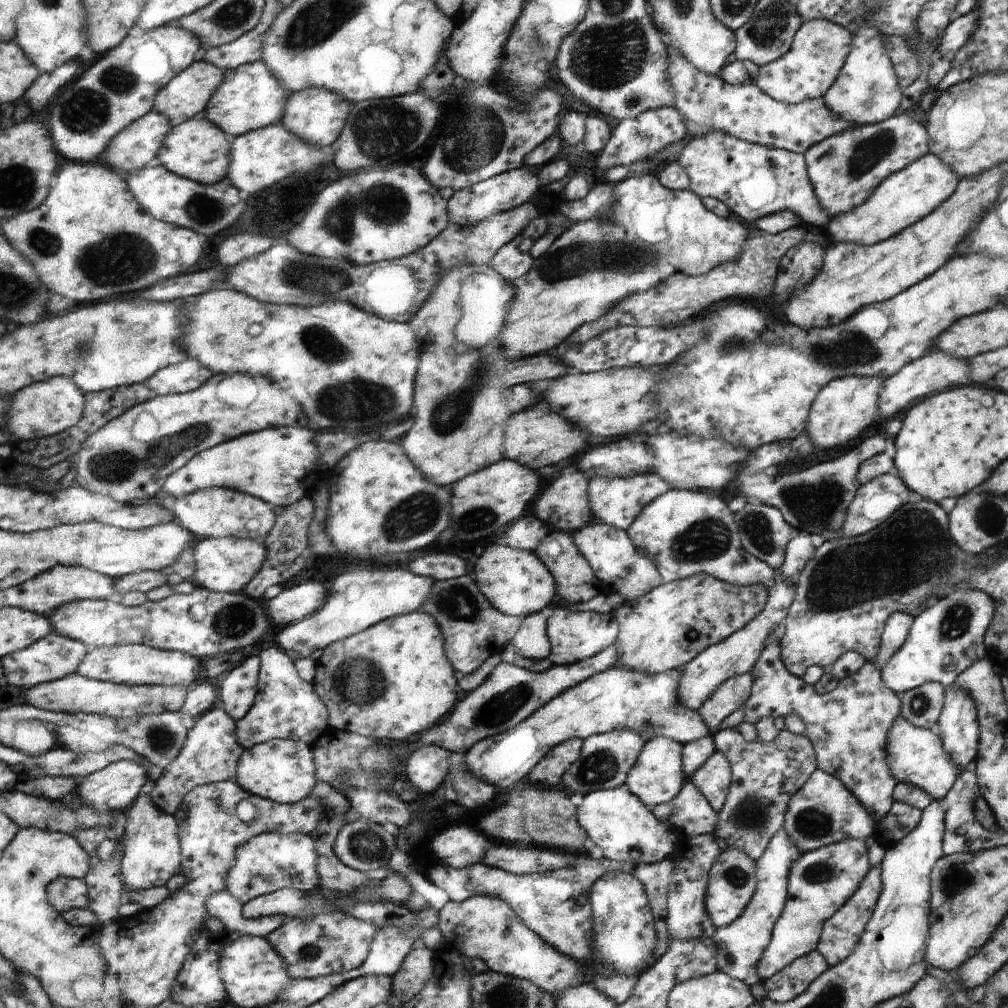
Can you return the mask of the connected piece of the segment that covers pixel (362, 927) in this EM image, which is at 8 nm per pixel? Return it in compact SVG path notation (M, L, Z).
M344 911L300 918L286 918L271 932L268 941L281 953L286 970L293 979L318 978L358 968L369 956L378 926L374 922L358 920Z

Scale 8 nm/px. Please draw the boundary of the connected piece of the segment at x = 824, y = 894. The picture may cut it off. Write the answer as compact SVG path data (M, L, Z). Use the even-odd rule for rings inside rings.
M844 839L828 846L801 854L788 872L788 900L776 920L770 944L758 963L761 981L774 976L794 960L816 951L824 922L828 920L860 888L866 874L872 870L868 864L864 842Z

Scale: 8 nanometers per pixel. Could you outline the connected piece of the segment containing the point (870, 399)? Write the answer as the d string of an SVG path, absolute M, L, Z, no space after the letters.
M846 376L822 387L813 406L810 407L806 432L816 448L826 450L854 440L866 426L874 422L878 410L878 394L882 392L882 376Z

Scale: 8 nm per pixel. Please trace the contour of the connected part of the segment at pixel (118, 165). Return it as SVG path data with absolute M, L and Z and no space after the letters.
M154 110L149 115L138 120L138 122L130 124L124 132L120 132L114 138L114 142L112 142L110 148L107 148L105 154L108 162L104 160L104 163L125 175L129 172L134 172L134 170L142 170L156 164L159 161L162 146L166 144L170 132L174 132L174 122L166 114Z

